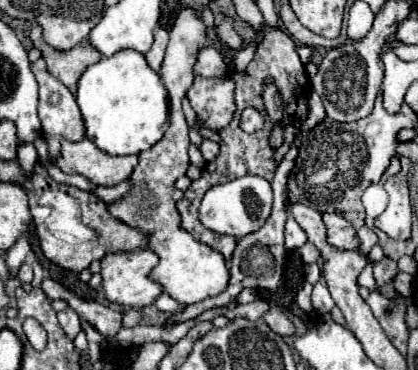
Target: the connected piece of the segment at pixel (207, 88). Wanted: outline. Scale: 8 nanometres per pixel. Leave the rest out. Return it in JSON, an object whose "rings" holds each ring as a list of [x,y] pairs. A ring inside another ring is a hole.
{"rings":[[[196,75],[188,91],[188,101],[194,107],[198,119],[204,121],[210,129],[218,131],[232,119],[234,83],[228,77],[206,79]]]}

